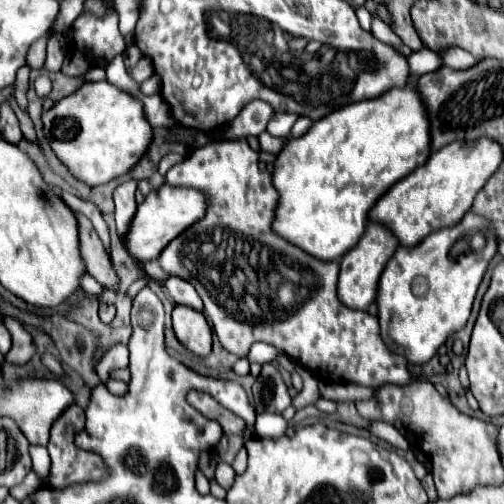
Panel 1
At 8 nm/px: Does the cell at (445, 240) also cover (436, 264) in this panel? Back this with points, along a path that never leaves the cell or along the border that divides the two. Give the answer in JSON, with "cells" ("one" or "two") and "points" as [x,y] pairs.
{"cells":"one","points":[[440,253]]}

